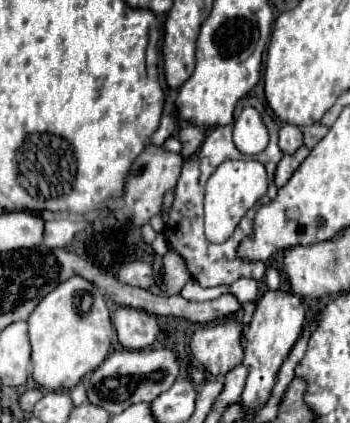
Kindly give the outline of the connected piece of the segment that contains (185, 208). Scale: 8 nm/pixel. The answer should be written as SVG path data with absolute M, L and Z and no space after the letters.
M218 126L218 128L210 130L202 148L182 164L182 174L180 174L180 180L178 180L178 186L176 186L176 198L174 198L174 204L172 204L170 214L168 214L168 224L164 228L164 236L168 240L168 246L184 258L190 276L202 288L212 288L212 286L222 286L222 284L226 286L226 284L236 282L238 278L254 278L256 282L260 282L266 274L264 262L248 262L248 260L238 258L238 254L236 254L240 242L252 234L252 222L254 222L254 216L256 216L254 210L246 212L246 216L240 220L234 234L226 242L212 244L204 236L203 200L206 180L216 170L218 164L222 164L224 160L238 160L238 158L244 160L248 156L244 156L234 146L232 126Z

